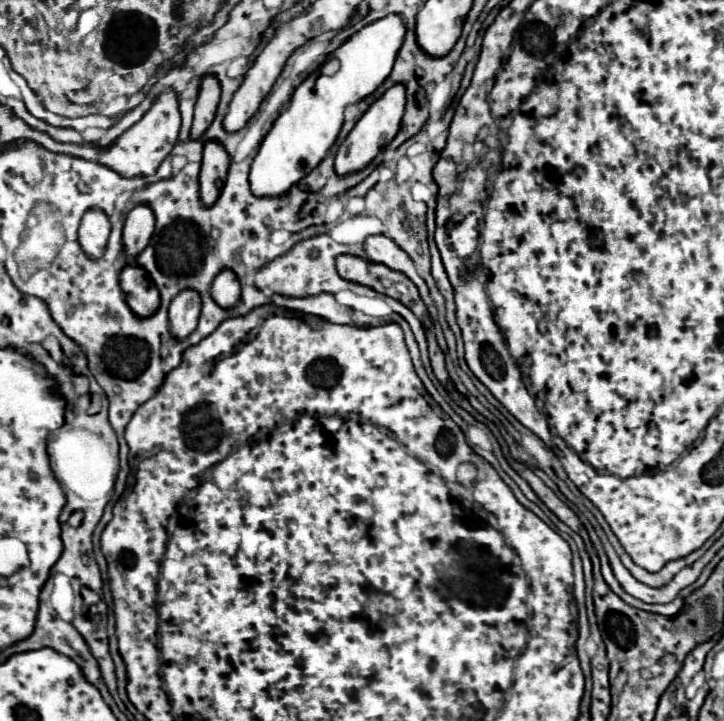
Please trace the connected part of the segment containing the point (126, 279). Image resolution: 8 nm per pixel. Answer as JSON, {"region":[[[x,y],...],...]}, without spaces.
{"region":[[[126,265],[120,271],[120,285],[126,295],[126,303],[140,317],[150,317],[160,305],[160,293],[146,269],[138,265]]]}

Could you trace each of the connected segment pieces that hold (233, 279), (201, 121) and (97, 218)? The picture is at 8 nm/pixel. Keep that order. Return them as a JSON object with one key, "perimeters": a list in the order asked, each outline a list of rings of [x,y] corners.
{"perimeters":[[[[222,269],[212,281],[210,295],[224,309],[230,309],[232,305],[236,305],[236,301],[240,299],[240,281],[236,273],[232,269]]],[[[204,75],[200,83],[200,93],[196,101],[194,111],[194,125],[192,125],[192,137],[202,137],[202,133],[208,129],[208,125],[214,121],[214,113],[220,101],[220,81],[216,75]]],[[[88,209],[84,213],[80,229],[78,229],[78,241],[82,249],[88,253],[88,257],[96,259],[104,253],[110,227],[112,227],[110,217],[102,209]]]]}

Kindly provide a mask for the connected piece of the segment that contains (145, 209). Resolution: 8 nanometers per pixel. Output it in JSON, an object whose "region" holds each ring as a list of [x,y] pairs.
{"region":[[[136,205],[124,221],[124,257],[126,263],[132,263],[132,259],[148,245],[150,237],[154,233],[154,211],[148,205]]]}

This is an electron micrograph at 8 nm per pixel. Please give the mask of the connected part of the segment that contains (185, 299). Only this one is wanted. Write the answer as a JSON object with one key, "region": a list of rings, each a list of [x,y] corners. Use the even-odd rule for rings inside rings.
{"region":[[[194,289],[180,291],[170,303],[170,329],[174,337],[188,337],[198,325],[202,309],[200,293]]]}

